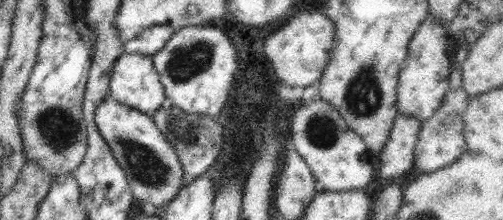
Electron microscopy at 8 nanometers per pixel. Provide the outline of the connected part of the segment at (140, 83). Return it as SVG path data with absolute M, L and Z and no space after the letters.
M123 52L112 65L109 96L113 99L150 115L167 103L159 73L149 55Z

